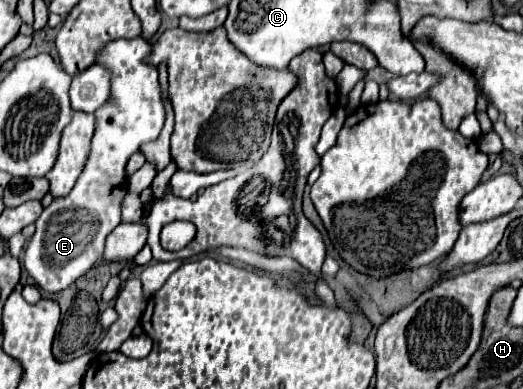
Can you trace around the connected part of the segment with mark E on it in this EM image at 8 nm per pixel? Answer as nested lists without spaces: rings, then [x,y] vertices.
[[[142,36],[112,40],[96,54],[96,64],[110,72],[110,96],[94,112],[96,132],[84,170],[64,198],[54,198],[36,220],[36,232],[26,248],[24,268],[36,286],[60,292],[84,276],[104,254],[104,238],[122,222],[122,202],[128,192],[126,164],[142,144],[154,142],[164,126],[166,110],[158,82],[158,66],[148,62],[152,44]]]

